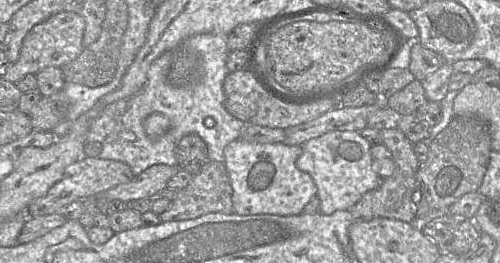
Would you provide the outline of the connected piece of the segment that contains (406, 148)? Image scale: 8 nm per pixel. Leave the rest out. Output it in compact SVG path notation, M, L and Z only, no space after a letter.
M384 129L381 130L383 144L392 153L395 162L395 171L388 177L382 179L382 183L375 189L365 193L362 198L349 209L349 212L354 218L354 221L370 221L375 218L389 218L403 221L409 224L416 223L416 207L413 202L413 192L416 189L416 174L420 163L414 152L414 144L412 144L399 129Z

